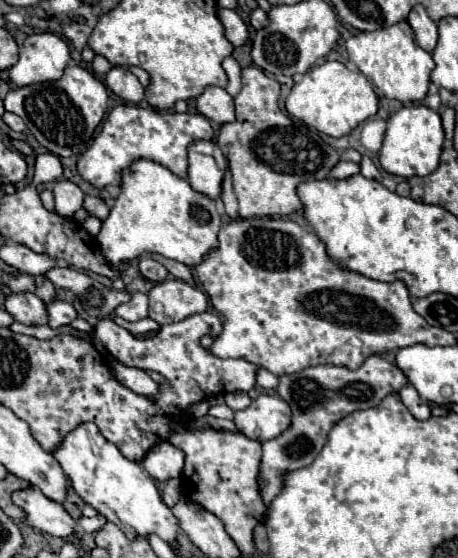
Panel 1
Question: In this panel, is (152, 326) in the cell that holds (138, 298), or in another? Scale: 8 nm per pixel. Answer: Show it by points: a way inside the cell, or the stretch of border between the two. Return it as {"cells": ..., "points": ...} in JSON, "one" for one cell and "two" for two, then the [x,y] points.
{"cells":"two","points":[[113,317],[118,316],[122,319],[125,319],[126,321],[136,322],[140,321],[140,319],[145,319],[149,316]]}

